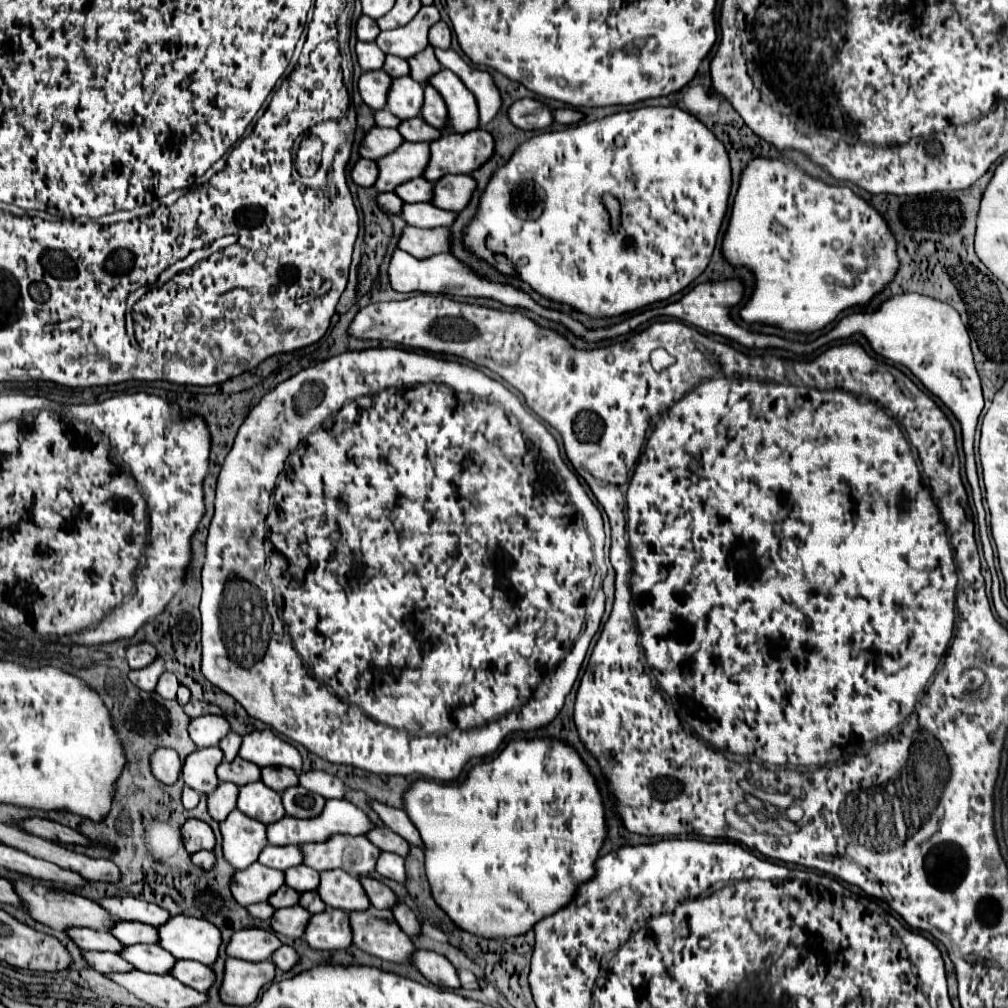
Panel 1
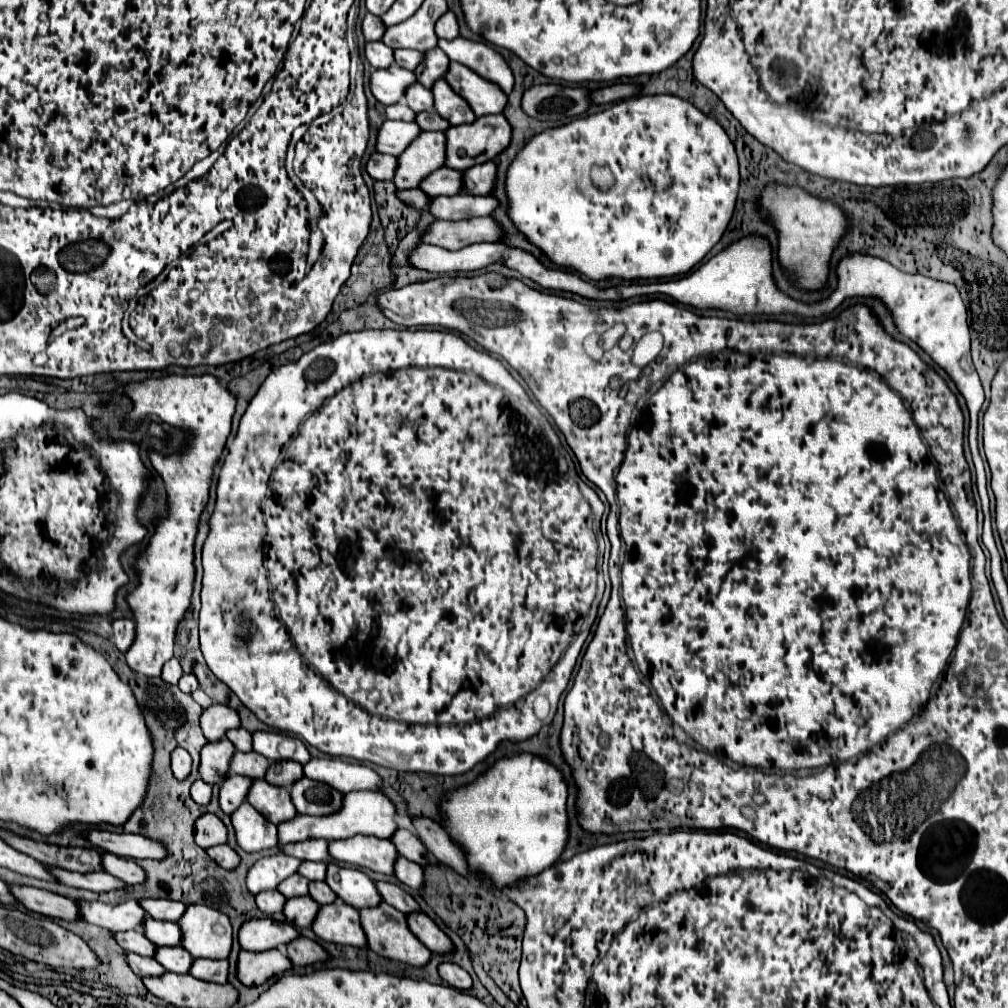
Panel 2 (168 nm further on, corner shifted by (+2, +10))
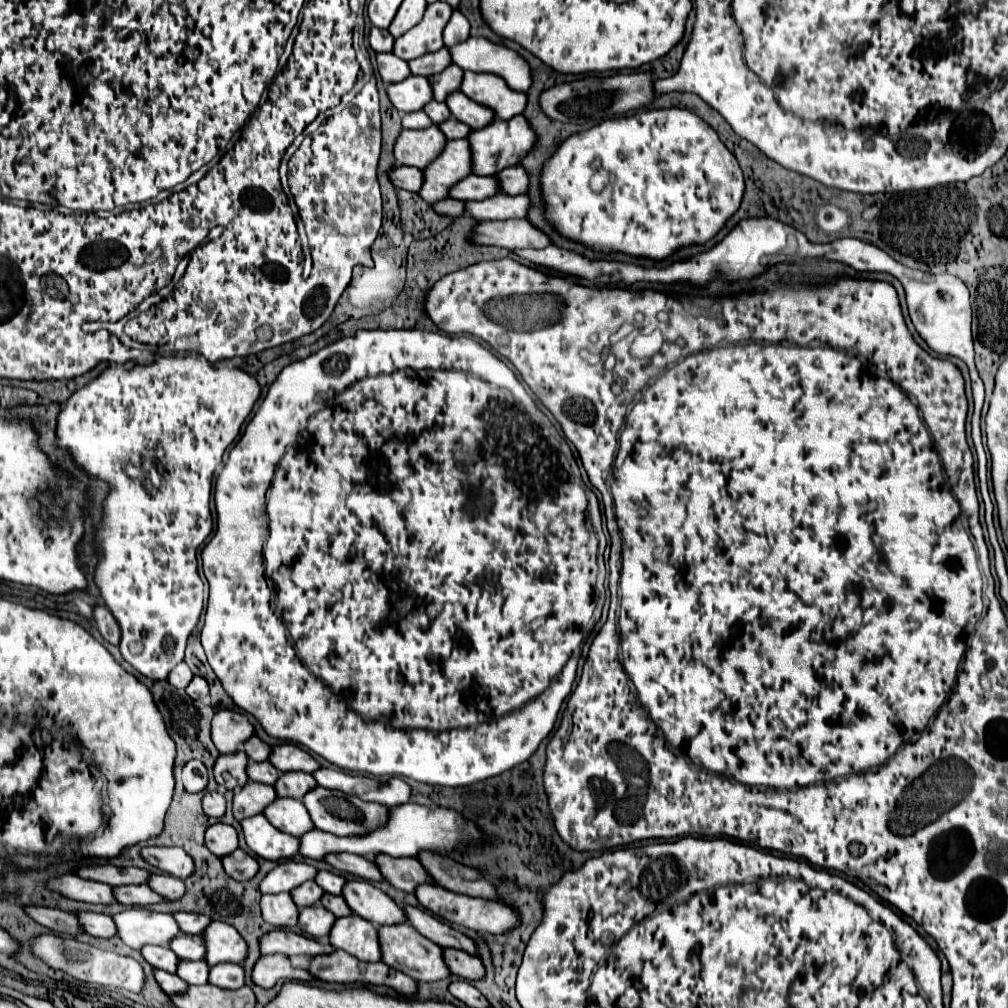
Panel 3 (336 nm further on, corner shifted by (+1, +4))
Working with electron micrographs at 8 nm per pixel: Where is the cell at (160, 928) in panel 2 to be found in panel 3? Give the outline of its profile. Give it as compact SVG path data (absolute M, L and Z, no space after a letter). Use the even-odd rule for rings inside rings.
M182 931L172 939L170 949L180 959L186 959L186 961L200 961L206 955L206 947L204 947L202 937L200 935L194 937L194 935L188 935L188 933L182 933Z

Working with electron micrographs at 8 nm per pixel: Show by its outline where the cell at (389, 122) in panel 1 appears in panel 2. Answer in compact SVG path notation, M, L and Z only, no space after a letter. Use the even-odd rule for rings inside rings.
M403 99L397 101L395 105L389 105L385 109L385 113L387 113L387 119L399 119L399 121L413 121L413 117L415 117L415 111L409 111L409 107L403 103Z

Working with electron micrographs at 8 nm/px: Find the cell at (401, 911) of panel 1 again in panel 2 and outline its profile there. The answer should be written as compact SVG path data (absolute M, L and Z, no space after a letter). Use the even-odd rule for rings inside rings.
M413 913L407 915L407 925L413 931L413 935L431 951L435 953L449 953L451 941L449 937L425 915L425 913Z

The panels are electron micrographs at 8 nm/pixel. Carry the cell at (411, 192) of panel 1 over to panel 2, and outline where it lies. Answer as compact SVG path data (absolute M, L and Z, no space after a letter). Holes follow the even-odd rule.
M441 167L441 171L433 171L429 179L421 181L421 191L425 191L429 197L439 197L439 195L455 195L461 191L461 171Z

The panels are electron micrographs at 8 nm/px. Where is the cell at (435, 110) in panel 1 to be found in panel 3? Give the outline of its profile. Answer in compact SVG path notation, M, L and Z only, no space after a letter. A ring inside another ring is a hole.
M462 91L452 93L452 95L446 99L446 105L450 107L452 115L454 115L458 121L464 121L464 123L470 125L474 131L476 131L476 129L482 129L482 127L486 127L488 123L494 121L494 111L492 111L490 107L478 105L476 101L468 99Z

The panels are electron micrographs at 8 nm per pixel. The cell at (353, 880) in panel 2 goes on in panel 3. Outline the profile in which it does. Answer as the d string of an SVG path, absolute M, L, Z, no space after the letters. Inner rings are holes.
M348 881L342 895L356 915L378 927L400 925L406 921L404 909L368 881Z

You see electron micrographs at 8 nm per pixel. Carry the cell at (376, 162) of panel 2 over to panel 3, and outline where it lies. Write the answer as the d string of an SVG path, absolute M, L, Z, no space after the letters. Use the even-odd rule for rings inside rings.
M400 165L400 167L396 167L396 169L390 171L390 179L392 179L392 183L396 187L416 193L422 187L422 169Z

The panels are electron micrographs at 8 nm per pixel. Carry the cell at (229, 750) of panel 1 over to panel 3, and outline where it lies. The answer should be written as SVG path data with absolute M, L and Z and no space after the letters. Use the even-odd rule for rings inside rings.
M252 735L252 737L244 743L244 751L246 751L246 755L250 757L250 761L262 763L262 761L266 761L266 759L270 757L272 747L270 747L268 743L264 743L260 737Z

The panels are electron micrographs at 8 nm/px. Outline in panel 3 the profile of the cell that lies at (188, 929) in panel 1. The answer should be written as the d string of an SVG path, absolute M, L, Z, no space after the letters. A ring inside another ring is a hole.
M214 921L204 931L206 941L206 963L218 965L222 961L228 963L244 963L248 947L240 933L222 921Z

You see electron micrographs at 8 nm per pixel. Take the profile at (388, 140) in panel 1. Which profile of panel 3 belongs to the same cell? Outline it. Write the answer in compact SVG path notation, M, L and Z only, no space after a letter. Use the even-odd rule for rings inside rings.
M432 125L428 129L410 131L404 129L394 145L394 155L400 165L412 165L418 169L426 169L430 161L442 153L446 147L446 135L438 129L438 125Z

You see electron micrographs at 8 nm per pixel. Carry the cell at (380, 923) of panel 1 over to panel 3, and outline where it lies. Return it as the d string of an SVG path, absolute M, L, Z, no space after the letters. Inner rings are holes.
M410 923L380 927L378 933L380 933L380 947L382 947L382 961L386 965L390 965L392 969L406 973L414 981L426 981L426 983L434 983L434 981L446 979L450 975L450 969L444 961L442 947L438 947L430 939L422 937Z

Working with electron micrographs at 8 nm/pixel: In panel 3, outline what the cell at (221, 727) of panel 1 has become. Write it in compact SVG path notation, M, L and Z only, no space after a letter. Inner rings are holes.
M216 711L212 719L212 741L222 755L236 753L246 739L254 735L254 727L246 715L236 711Z

